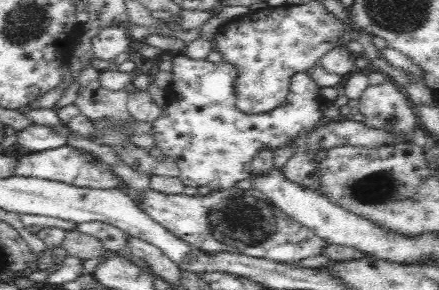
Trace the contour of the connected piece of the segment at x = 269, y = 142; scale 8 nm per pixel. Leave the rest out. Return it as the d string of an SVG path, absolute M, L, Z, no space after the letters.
M181 54L173 59L172 66L172 81L171 87L169 87L171 93L173 93L171 103L167 102L161 108L159 117L151 123L152 128L149 129L149 133L154 137L156 147L177 165L180 173L178 176L181 178L183 185L187 187L209 187L212 191L235 187L239 181L249 178L250 164L253 162L253 157L261 149L275 150L277 147L295 143L297 153L284 165L285 177L293 183L298 183L315 191L319 187L319 182L317 182L319 176L315 174L316 161L314 161L314 154L318 150L347 145L355 147L388 146L389 134L385 134L385 131L367 127L363 122L347 119L321 125L321 118L324 115L319 107L323 105L323 102L319 99L321 99L322 94L320 88L305 72L294 74L290 78L287 98L279 107L264 114L249 115L235 107L235 83L236 78L239 77L239 70L234 65L225 63L217 57L199 61L188 59Z

